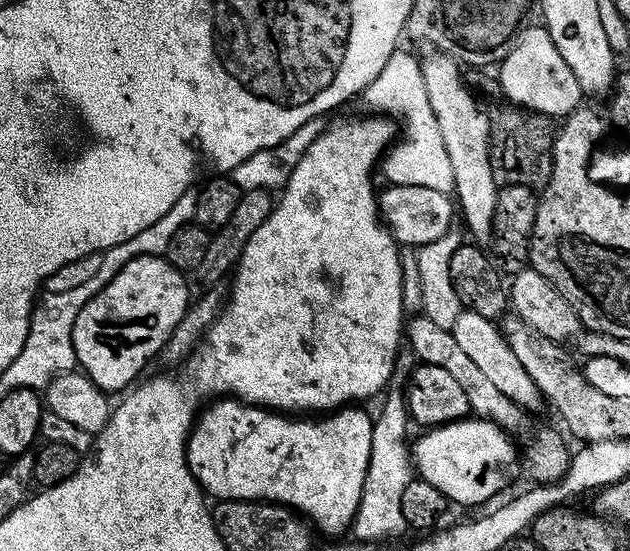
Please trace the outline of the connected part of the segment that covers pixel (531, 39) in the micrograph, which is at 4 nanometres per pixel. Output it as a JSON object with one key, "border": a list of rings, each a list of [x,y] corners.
{"border":[[[544,24],[528,25],[516,34],[515,40],[509,46],[509,53],[500,62],[500,92],[505,92],[506,102],[520,105],[532,113],[545,113],[554,119],[564,119],[582,104],[583,94],[579,79],[575,79],[575,71],[567,67],[567,59],[559,55],[559,47],[555,47]]]}

